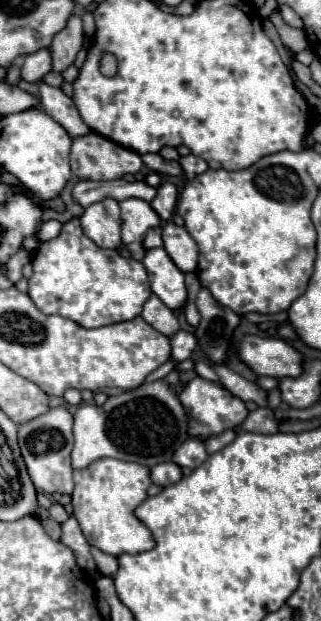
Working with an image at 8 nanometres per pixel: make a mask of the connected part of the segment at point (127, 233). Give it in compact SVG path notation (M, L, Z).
M128 198L120 202L122 218L122 246L130 252L132 258L142 260L144 246L142 240L150 228L160 226L160 216L150 208L146 200Z

